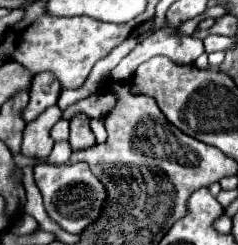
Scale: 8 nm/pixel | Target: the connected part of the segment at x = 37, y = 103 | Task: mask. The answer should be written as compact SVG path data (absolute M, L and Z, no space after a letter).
M49 72L37 74L37 76L33 78L33 88L31 88L29 106L23 110L25 122L31 122L31 120L33 120L35 116L39 116L45 108L57 104L59 92L61 92L61 84L59 84L59 80L57 80L53 74L49 74Z

